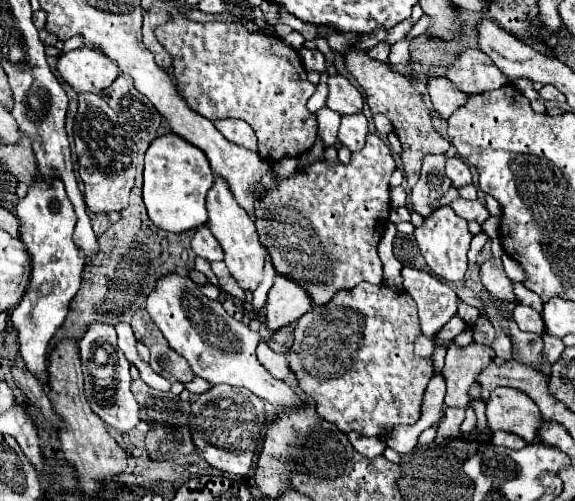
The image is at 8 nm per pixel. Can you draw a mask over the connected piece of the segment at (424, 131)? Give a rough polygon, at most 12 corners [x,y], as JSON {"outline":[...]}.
{"outline":[[346,49],[344,61],[370,111],[392,121],[404,177],[446,153],[422,93],[404,75]]}

